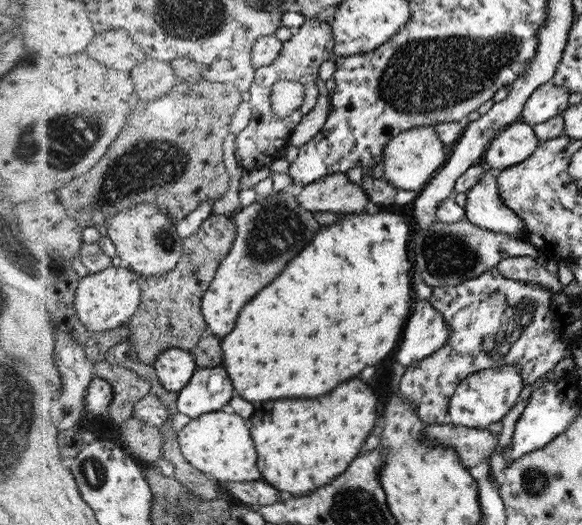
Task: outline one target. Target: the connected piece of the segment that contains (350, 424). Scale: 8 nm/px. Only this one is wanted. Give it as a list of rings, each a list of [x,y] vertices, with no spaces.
[[[356,378],[314,400],[276,400],[260,404],[252,428],[264,478],[278,490],[296,497],[330,484],[358,456],[376,424],[376,406],[376,394]]]

